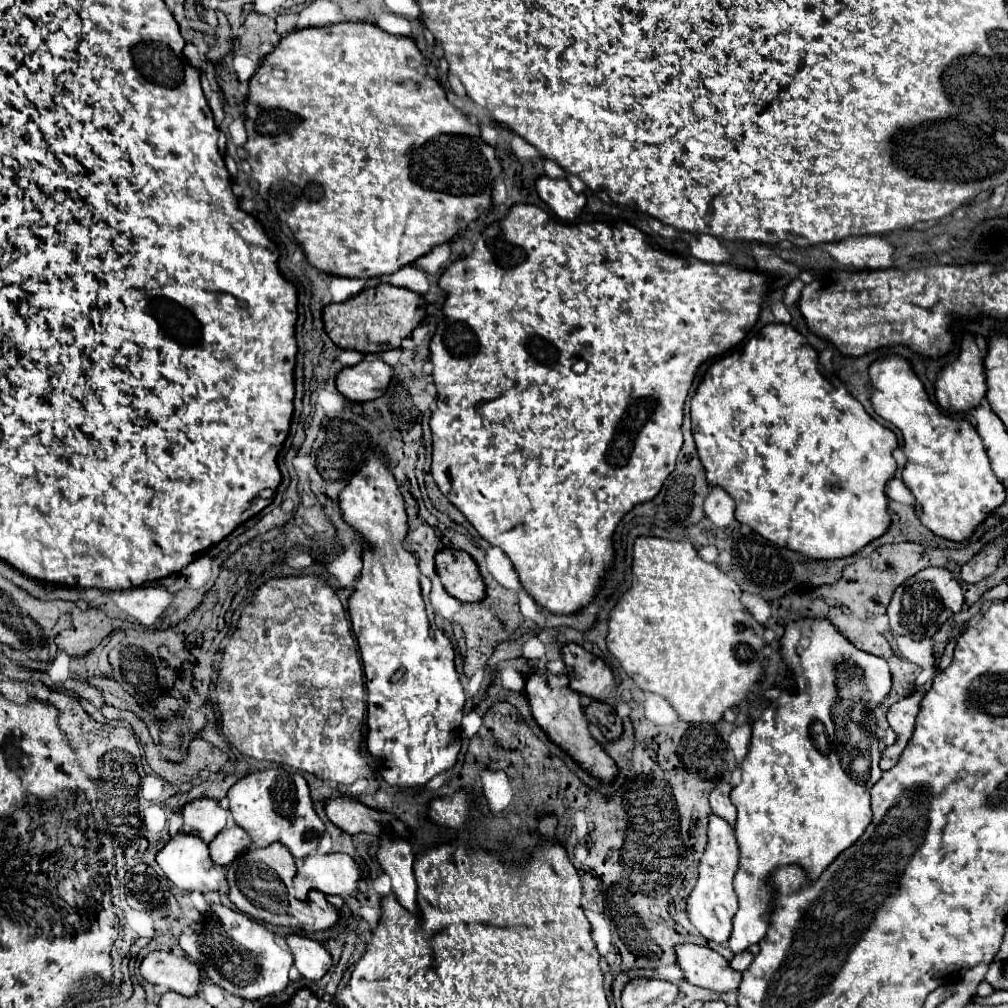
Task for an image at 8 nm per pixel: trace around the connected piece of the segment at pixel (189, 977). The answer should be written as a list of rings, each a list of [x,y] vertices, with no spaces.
[[[168,950],[148,954],[140,964],[140,974],[158,986],[180,992],[182,996],[194,996],[200,990],[202,970],[188,958],[178,958]]]

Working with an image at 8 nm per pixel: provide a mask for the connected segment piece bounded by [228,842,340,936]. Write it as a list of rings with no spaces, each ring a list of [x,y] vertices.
[[[274,842],[272,846],[266,848],[252,848],[246,854],[238,856],[236,862],[232,862],[232,866],[228,868],[228,886],[230,886],[228,896],[240,912],[270,926],[294,928],[300,930],[304,936],[322,930],[332,930],[340,920],[338,908],[332,906],[326,900],[326,894],[318,890],[310,892],[312,896],[310,902],[298,900],[292,886],[294,876],[296,876],[296,862],[292,854],[288,854],[286,846]]]

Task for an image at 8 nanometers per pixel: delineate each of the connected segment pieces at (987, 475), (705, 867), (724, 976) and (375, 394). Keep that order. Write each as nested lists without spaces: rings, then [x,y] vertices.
[[[884,356],[870,366],[876,414],[892,422],[904,438],[908,458],[902,478],[916,496],[916,516],[940,538],[964,542],[1004,500],[1006,490],[994,476],[982,438],[970,422],[942,414],[930,402],[922,382],[902,356]]]
[[[716,814],[710,816],[708,852],[704,852],[698,870],[700,870],[700,878],[698,878],[696,888],[694,888],[694,892],[686,904],[688,916],[706,940],[726,944],[730,938],[730,932],[732,932],[732,918],[738,910],[738,898],[736,898],[736,892],[732,888],[732,880],[734,880],[736,870],[738,870],[738,842],[736,842],[732,828],[722,818],[718,818]]]
[[[684,944],[676,946],[678,966],[686,972],[686,980],[694,986],[708,988],[712,992],[734,992],[742,974],[736,972],[730,962],[708,946]]]
[[[382,360],[360,362],[344,368],[336,378],[336,388],[352,402],[368,402],[380,398],[394,378],[394,368]]]

